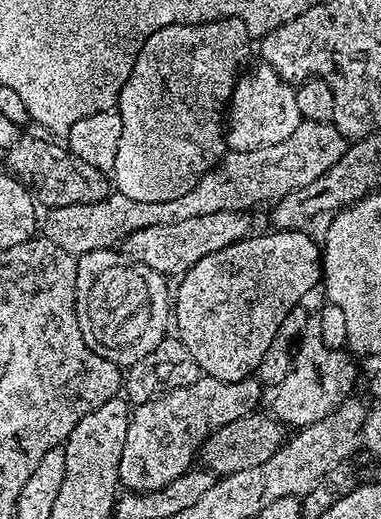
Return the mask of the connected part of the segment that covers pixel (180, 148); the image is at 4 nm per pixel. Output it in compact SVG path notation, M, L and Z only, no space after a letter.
M220 18L209 20L206 24L174 24L157 30L141 46L137 53L137 62L125 82L125 86L119 95L117 111L121 118L121 142L117 142L117 162L113 162L114 187L125 198L133 198L137 202L169 202L173 198L181 198L181 194L189 194L193 186L201 181L202 176L210 171L225 155L225 113L229 107L229 101L235 84L238 82L245 65L248 63L247 51L253 48L252 37L245 30L245 22L234 18Z

